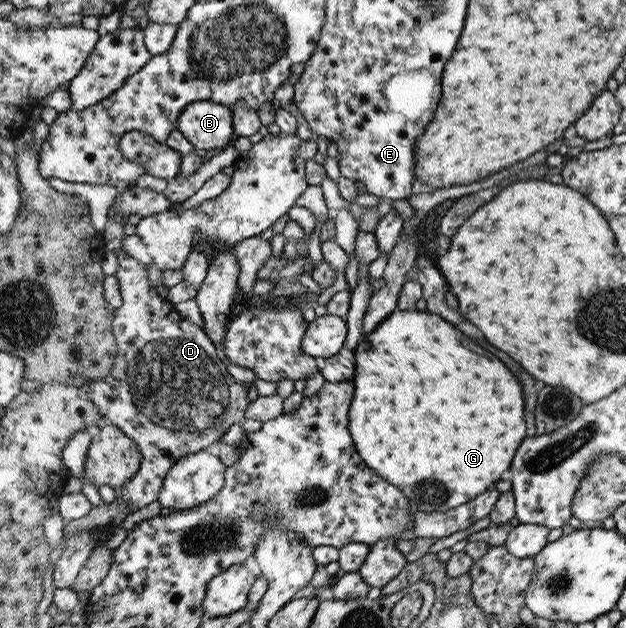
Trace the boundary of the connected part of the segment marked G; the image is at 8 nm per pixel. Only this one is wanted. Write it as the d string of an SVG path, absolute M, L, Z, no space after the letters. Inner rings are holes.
M415 308L409 310L395 310L384 319L371 335L362 337L355 348L353 363L355 367L355 397L349 408L349 433L353 438L355 449L359 457L377 475L393 483L410 500L410 504L425 512L444 512L478 498L480 494L493 487L501 477L503 471L510 469L517 449L522 441L529 437L527 421L523 421L523 391L517 381L517 377L495 357L495 355L479 355L463 345L465 337L459 329L449 325L445 319L441 319L435 312L423 313L423 310Z

